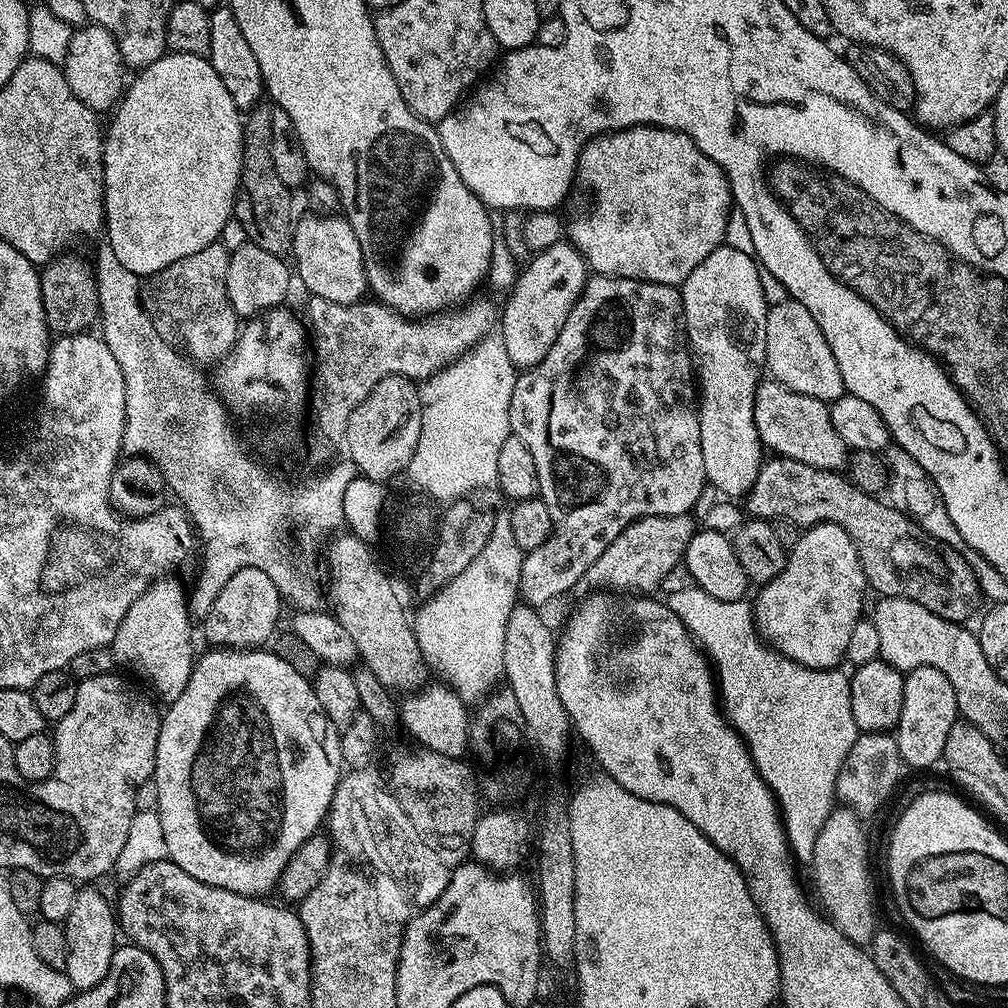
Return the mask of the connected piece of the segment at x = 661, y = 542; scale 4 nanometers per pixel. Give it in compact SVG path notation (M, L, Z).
M691 515L686 516L644 516L641 520L634 520L620 531L618 538L602 550L602 554L590 566L586 577L586 584L592 590L611 590L616 594L652 594L656 587L677 567L681 567L684 551L690 538L698 530L698 524L692 521Z

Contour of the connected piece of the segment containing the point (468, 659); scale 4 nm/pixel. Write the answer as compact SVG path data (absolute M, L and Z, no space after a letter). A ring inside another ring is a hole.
M497 515L492 522L490 538L486 546L482 546L482 554L478 554L458 578L427 597L416 616L414 612L416 641L420 643L425 665L433 664L465 702L476 702L487 696L493 691L495 680L501 679L506 622L518 604L524 557L518 542L514 542L514 530L510 530L507 515Z

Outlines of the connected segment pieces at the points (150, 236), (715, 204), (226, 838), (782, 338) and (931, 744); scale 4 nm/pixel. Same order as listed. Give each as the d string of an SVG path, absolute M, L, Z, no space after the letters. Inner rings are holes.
M169 51L160 56L150 66L139 69L135 73L132 85L126 88L122 99L111 113L112 125L107 125L104 136L104 228L106 239L117 256L118 262L126 266L135 276L151 278L161 272L166 266L178 262L182 258L190 258L190 254L198 254L198 250L206 250L206 246L217 243L222 234L222 226L233 219L236 206L236 191L240 185L242 170L242 110L234 106L234 98L226 91L222 78L218 78L218 70L214 70L211 60L206 56L194 54L178 54Z
M643 124L621 132L609 132L606 136L597 136L580 151L580 160L576 163L576 180L584 183L592 191L593 204L592 209L588 212L588 220L576 220L569 228L567 225L566 236L571 244L584 255L584 261L597 276L613 278L621 276L627 280L645 280L655 284L680 286L690 274L690 270L694 270L694 266L698 266L698 262L702 262L702 258L706 258L706 254L710 254L724 244L728 215L734 211L732 190L728 185L726 174L718 166L718 162L706 158L706 154L702 154L702 150L698 150L698 146L694 146L694 142L686 134L675 132L669 128L655 128L649 124Z
M213 647L204 657L197 659L192 665L190 682L186 682L186 690L178 694L178 698L167 705L168 713L163 713L156 747L156 784L155 811L160 814L162 822L162 838L166 838L167 859L173 860L190 878L198 878L198 882L209 886L218 886L222 890L230 890L234 894L264 898L268 891L275 889L280 883L280 875L290 858L311 836L317 835L316 828L325 823L328 807L332 804L334 790L338 786L342 769L345 767L340 749L340 732L326 718L322 710L322 702L318 702L316 692L312 689L311 679L303 671L297 669L282 655L268 650L229 650Z
M791 298L769 307L766 318L766 368L771 379L810 398L833 402L846 392L842 370L838 370L838 362L834 362L830 342L826 342L822 330L818 330L818 322L814 322L810 310L806 310L802 302Z
M930 666L915 668L904 678L904 705L900 721L896 723L894 735L900 751L901 761L912 768L928 768L941 763L946 737L958 722L954 686L950 686L942 670Z

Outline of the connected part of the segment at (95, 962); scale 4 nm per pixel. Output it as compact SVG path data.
M84 886L79 889L74 898L74 906L70 909L70 914L62 921L64 933L66 934L66 966L63 968L65 976L70 978L73 989L83 990L98 986L102 978L106 978L106 970L110 970L110 958L116 953L118 947L118 916L113 905L108 904L108 900L96 889L96 886Z

